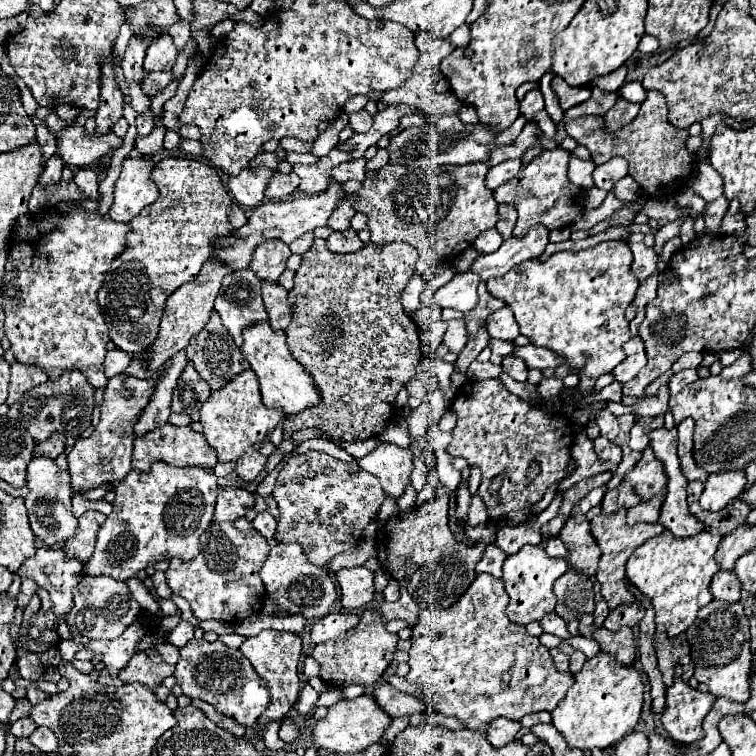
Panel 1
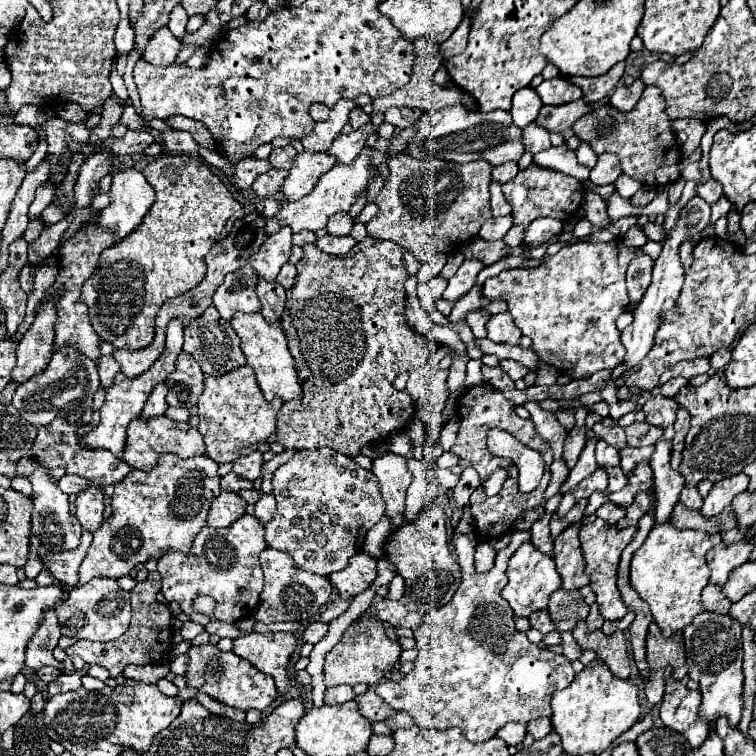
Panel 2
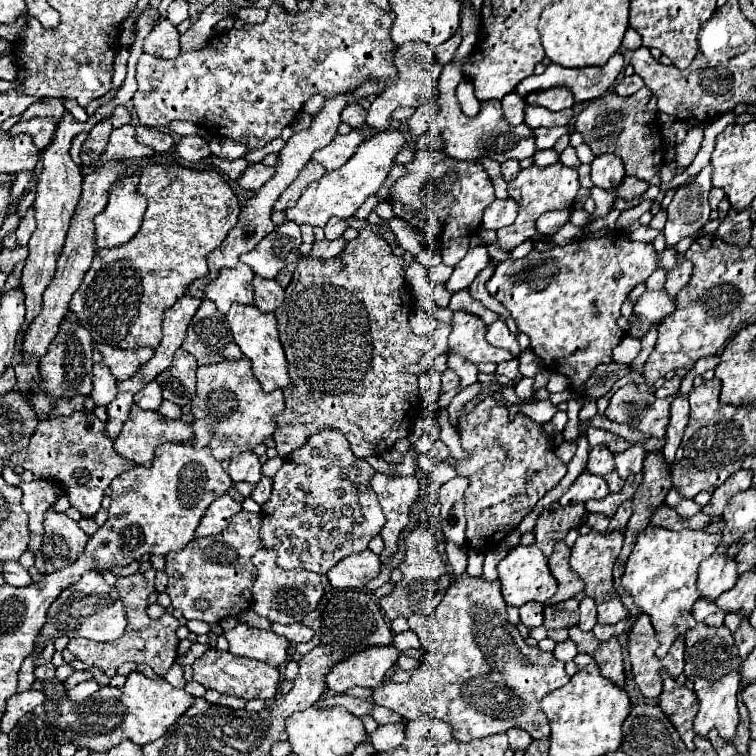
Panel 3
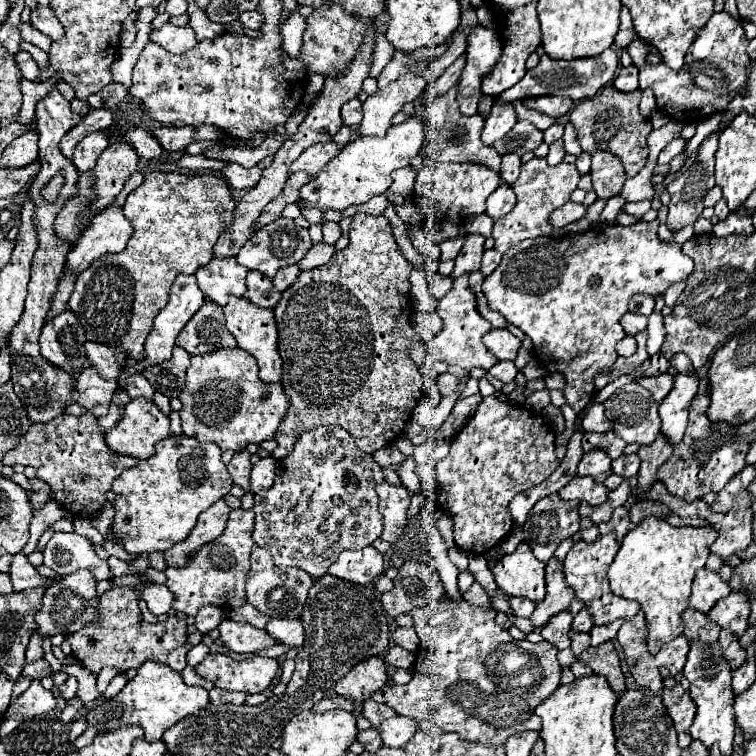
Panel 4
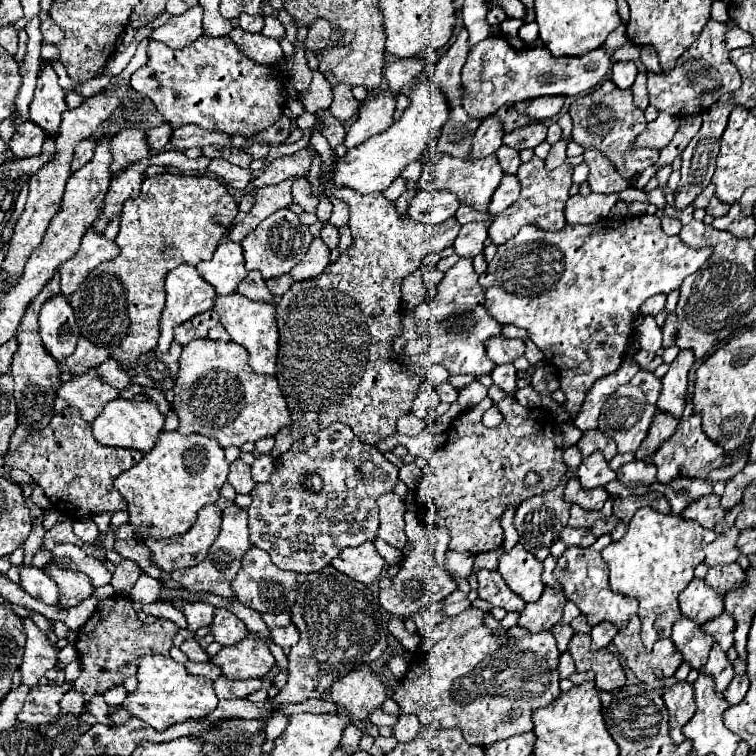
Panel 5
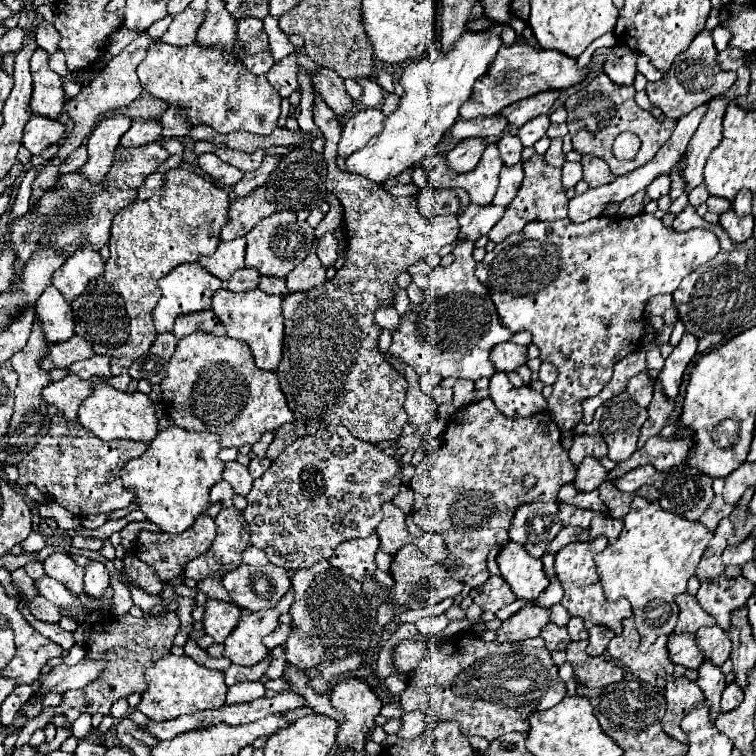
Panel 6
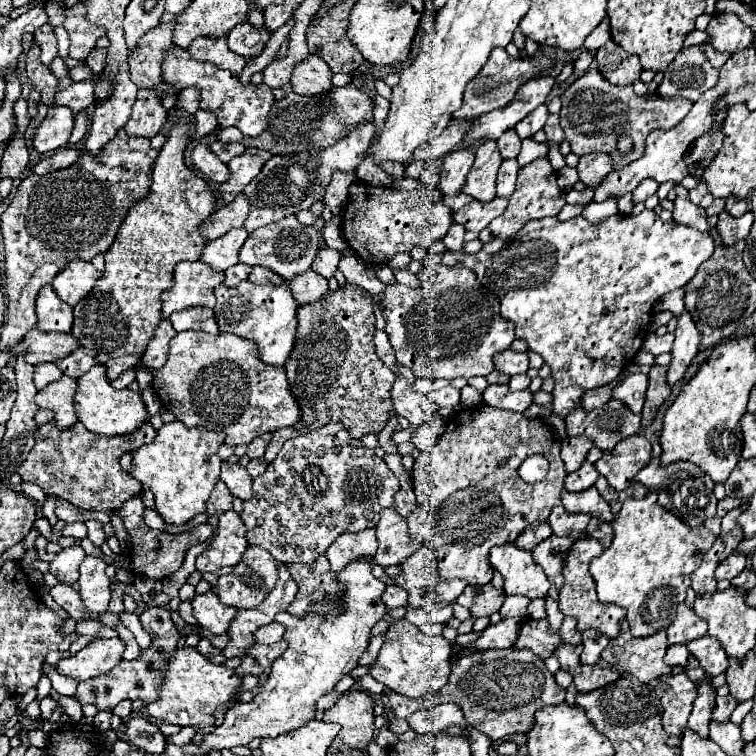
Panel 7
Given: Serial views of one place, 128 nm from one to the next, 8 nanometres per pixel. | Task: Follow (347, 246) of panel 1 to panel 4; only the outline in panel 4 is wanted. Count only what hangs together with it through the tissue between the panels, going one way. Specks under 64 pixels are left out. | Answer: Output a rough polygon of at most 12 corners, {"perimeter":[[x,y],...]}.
{"perimeter":[[314,244],[300,260],[300,270],[312,270],[330,262],[336,248]]}

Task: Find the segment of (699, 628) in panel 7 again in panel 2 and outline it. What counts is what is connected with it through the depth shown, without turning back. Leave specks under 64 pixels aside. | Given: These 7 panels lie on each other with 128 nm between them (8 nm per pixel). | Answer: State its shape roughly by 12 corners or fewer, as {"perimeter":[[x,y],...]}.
{"perimeter":[[752,540],[718,544],[708,552],[710,582],[724,586],[730,572],[744,564]]}

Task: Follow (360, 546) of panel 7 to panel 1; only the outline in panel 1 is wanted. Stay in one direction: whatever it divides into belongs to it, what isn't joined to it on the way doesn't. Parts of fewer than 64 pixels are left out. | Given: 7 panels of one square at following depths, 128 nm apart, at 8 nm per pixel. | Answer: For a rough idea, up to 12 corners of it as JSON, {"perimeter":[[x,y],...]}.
{"perimeter":[[336,572],[342,606],[356,610],[374,598],[374,572]]}

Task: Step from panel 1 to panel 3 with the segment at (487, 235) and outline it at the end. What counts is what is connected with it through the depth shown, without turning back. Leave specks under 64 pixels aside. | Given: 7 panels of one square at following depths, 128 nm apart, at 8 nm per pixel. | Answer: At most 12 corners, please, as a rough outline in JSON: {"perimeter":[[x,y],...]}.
{"perimeter":[[512,198],[494,200],[482,228],[500,230],[516,220]]}

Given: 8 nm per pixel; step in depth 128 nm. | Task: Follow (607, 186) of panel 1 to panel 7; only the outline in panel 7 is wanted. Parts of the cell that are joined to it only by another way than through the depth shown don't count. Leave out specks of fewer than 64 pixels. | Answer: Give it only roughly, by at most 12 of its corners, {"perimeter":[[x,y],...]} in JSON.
{"perimeter":[[586,154],[578,162],[580,180],[596,188],[612,170],[608,154]]}

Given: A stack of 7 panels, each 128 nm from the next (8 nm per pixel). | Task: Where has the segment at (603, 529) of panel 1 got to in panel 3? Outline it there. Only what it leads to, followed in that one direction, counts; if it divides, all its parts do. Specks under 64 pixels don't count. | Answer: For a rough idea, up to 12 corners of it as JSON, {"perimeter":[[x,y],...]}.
{"perimeter":[[580,534],[570,566],[600,624],[628,618],[612,566],[624,534]]}

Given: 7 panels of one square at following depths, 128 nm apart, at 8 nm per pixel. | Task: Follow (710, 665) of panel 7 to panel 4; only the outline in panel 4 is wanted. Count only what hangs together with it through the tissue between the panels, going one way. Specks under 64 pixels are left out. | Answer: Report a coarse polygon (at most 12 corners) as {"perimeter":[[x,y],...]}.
{"perimeter":[[730,592],[710,618],[742,636],[748,628],[748,596]]}

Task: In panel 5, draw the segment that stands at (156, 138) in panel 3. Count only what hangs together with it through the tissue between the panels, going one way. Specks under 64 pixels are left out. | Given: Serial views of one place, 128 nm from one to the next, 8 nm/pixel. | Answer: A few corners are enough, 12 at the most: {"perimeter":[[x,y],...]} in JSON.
{"perimeter":[[174,128],[170,146],[188,150],[192,146],[230,146],[224,132],[206,132],[204,128]]}

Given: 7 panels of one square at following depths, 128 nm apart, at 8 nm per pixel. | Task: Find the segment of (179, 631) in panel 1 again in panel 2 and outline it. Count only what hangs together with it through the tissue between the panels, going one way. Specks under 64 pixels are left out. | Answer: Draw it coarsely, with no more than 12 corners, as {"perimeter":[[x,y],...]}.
{"perimeter":[[184,622],[184,640],[194,640],[204,628],[196,622]]}

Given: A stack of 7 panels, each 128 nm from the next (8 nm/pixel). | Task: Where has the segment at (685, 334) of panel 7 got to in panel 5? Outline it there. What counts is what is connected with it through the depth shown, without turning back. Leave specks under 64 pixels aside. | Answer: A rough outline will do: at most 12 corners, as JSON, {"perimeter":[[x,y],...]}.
{"perimeter":[[682,350],[662,378],[658,410],[682,418],[694,356]]}

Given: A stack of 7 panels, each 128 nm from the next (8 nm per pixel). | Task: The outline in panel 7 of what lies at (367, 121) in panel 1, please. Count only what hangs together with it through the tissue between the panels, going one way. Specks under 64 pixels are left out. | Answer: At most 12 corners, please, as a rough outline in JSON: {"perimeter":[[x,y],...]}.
{"perimeter":[[312,54],[294,68],[290,84],[302,96],[334,88],[328,64]]}

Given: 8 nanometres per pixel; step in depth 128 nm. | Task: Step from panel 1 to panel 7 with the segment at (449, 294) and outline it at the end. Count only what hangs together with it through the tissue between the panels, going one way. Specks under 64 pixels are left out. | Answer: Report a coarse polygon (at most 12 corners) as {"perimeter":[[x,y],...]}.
{"perimeter":[[506,198],[472,200],[454,222],[480,232],[506,210]]}

